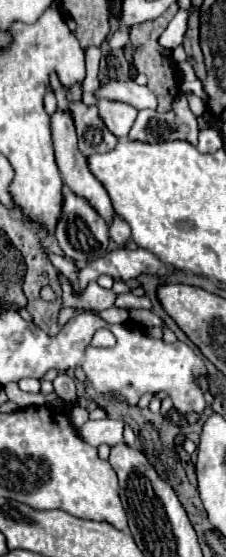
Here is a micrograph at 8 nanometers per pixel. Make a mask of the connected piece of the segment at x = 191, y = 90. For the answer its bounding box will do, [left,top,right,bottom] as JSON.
[180,80,210,106]

